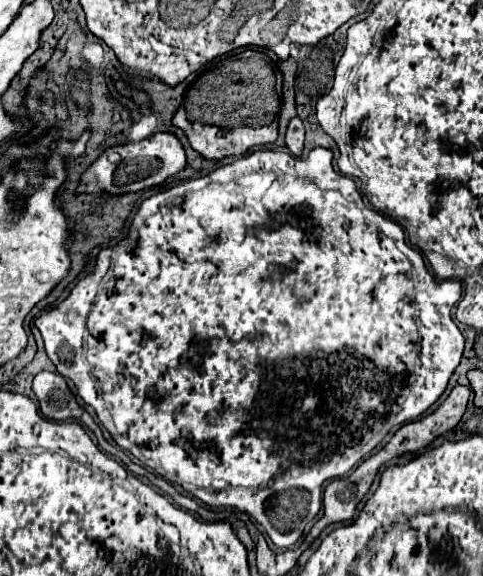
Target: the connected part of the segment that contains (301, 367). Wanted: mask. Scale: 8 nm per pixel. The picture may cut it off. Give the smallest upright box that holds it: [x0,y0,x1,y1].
[34,147,464,549]

